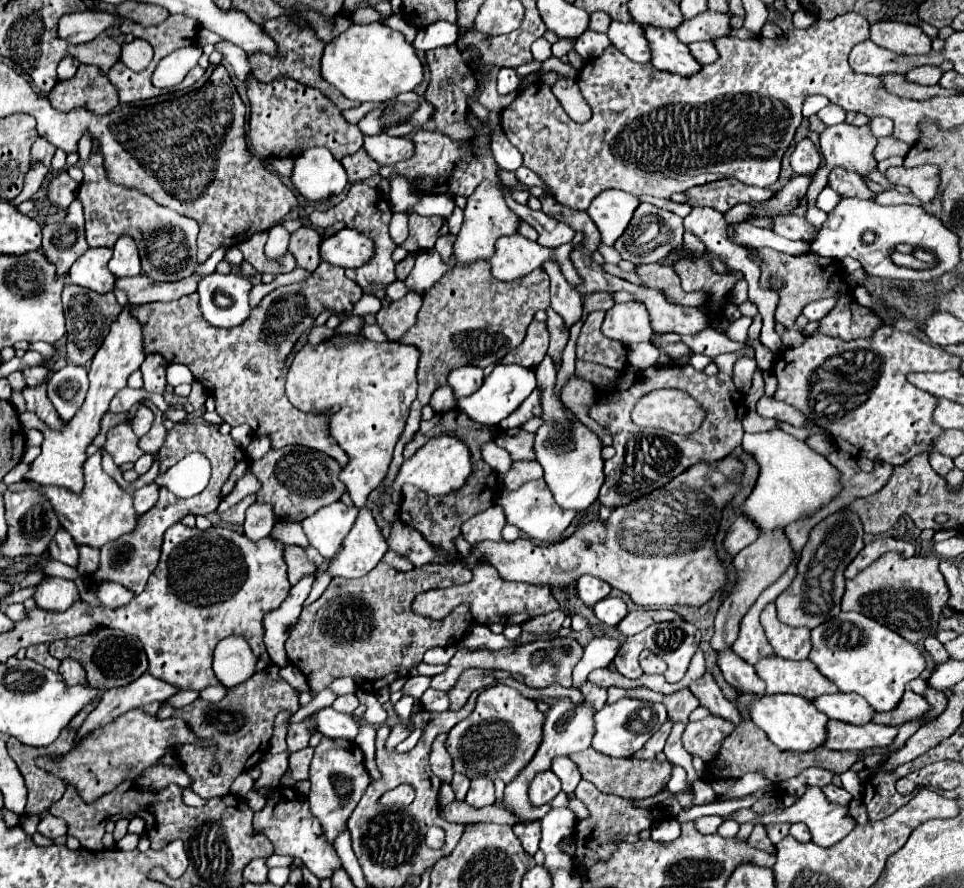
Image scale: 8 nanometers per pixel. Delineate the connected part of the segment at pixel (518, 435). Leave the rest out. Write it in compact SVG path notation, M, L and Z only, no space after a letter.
M509 428L497 434L495 444L505 448L511 454L511 460L537 460L533 440L535 434L525 432L523 428Z

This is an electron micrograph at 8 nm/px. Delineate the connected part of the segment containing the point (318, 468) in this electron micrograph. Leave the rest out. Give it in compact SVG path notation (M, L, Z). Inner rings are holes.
M303 446L269 450L259 462L251 464L251 474L261 482L261 488L255 494L257 502L269 504L275 512L275 520L293 520L297 516L315 514L319 508L337 502L345 492L339 472L341 466L331 456Z

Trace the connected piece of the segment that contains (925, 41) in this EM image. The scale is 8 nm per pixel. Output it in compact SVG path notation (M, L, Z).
M875 22L871 26L871 40L895 54L923 56L931 52L931 38L919 28L901 22Z

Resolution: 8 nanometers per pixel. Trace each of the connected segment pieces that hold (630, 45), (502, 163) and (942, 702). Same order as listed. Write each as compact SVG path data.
M613 20L607 30L607 36L609 36L611 44L615 48L619 48L625 56L629 56L633 62L649 62L651 60L647 40L637 22L623 24L623 22Z
M497 130L491 136L491 152L495 162L499 164L499 168L505 170L517 170L521 166L521 154L519 150L507 140L507 136L503 134L503 130Z
M927 684L927 690L925 690L923 698L929 702L929 710L927 710L923 716L919 716L919 718L915 718L915 720L911 720L911 722L925 722L925 720L929 720L929 718L941 716L941 712L947 708L947 696L945 696L943 692L939 692L939 690L935 690L935 688L929 686L929 684Z

